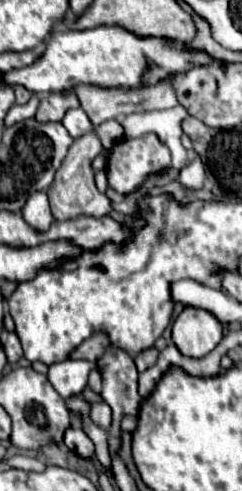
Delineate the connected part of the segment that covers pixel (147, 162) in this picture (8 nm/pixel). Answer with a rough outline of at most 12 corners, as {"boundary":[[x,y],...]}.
{"boundary":[[156,134],[120,140],[108,154],[108,186],[132,192],[170,168]]}

